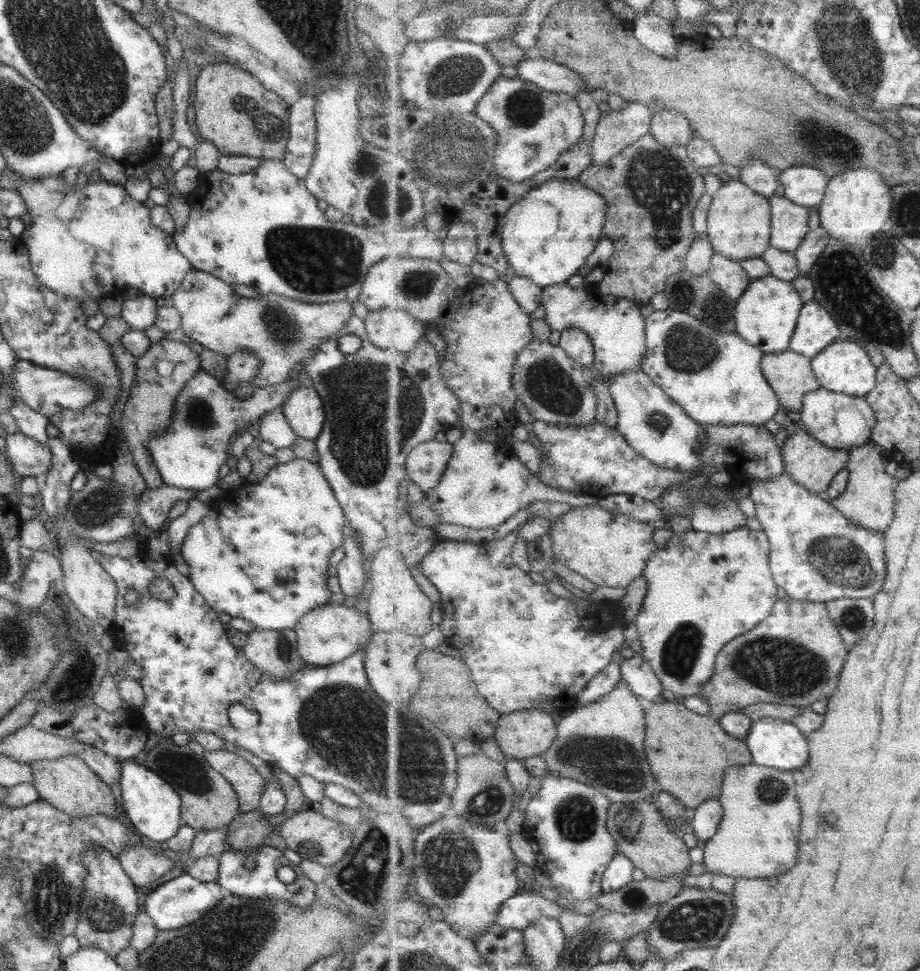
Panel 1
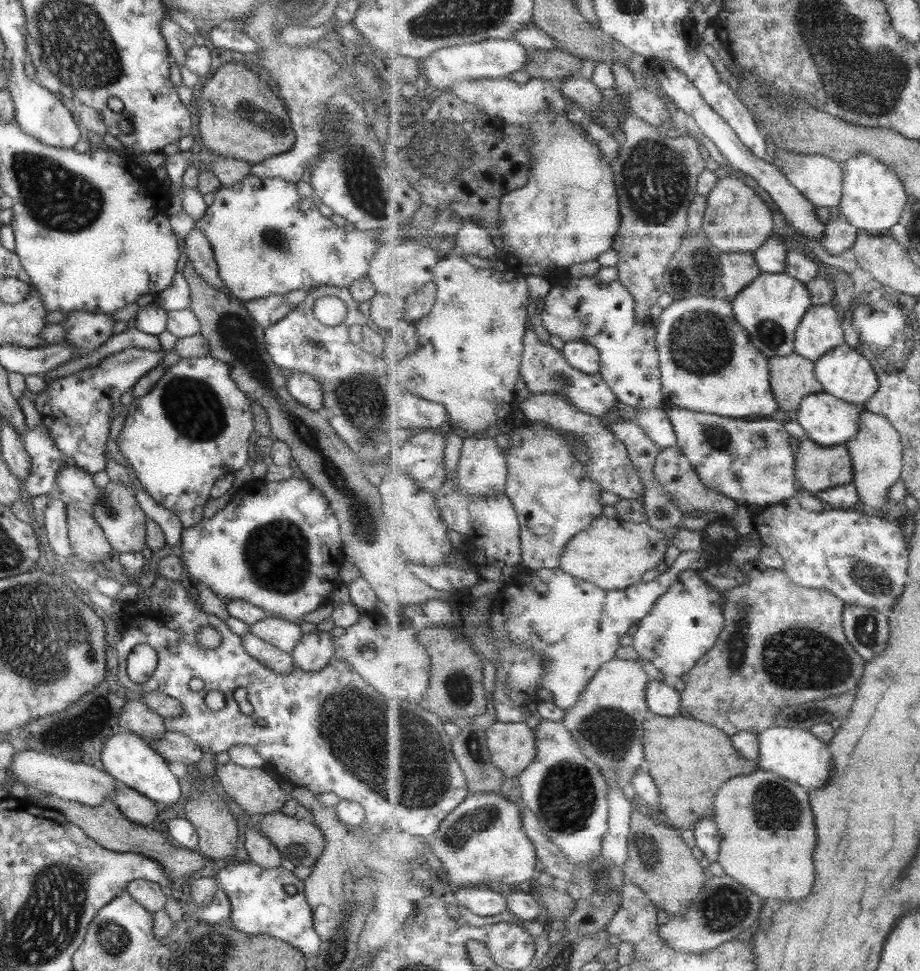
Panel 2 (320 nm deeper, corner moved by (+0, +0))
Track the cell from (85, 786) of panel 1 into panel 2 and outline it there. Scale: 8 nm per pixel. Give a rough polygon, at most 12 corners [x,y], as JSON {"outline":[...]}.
{"outline":[[111,798],[87,806],[36,800],[113,852],[154,860],[179,884],[203,868],[200,852],[131,822]]}

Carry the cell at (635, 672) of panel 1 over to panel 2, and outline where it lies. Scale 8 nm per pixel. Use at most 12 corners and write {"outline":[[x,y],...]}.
{"outline":[[670,681],[647,685],[655,715],[677,717],[682,694]]}

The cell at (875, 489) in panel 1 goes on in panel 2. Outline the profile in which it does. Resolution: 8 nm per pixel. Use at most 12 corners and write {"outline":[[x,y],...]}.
{"outline":[[863,408],[846,444],[866,510],[883,508],[902,478],[902,436]]}

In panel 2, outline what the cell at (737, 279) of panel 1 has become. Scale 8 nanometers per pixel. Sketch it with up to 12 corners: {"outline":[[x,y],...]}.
{"outline":[[722,252],[722,283],[735,300],[763,273],[753,252]]}

